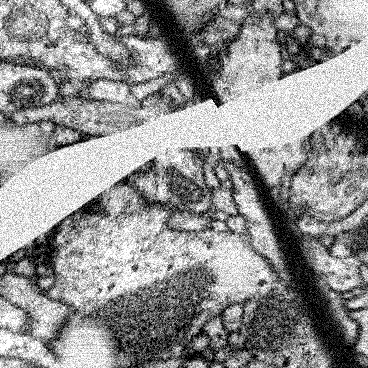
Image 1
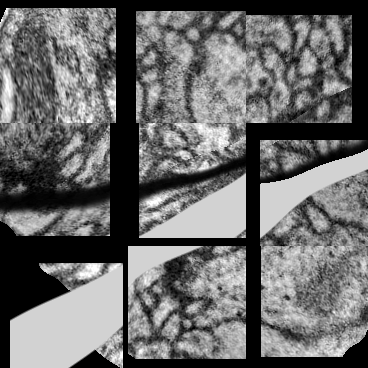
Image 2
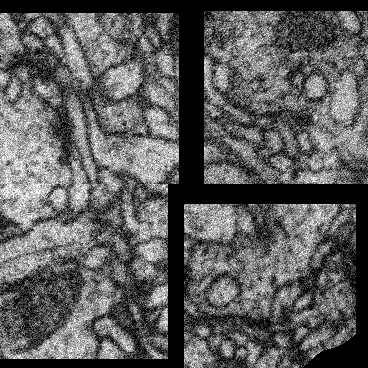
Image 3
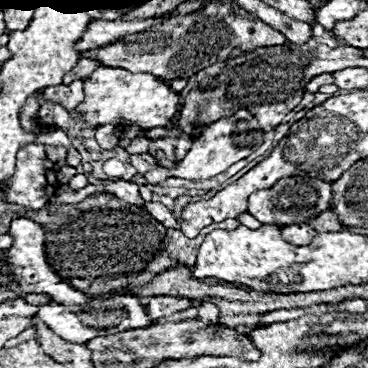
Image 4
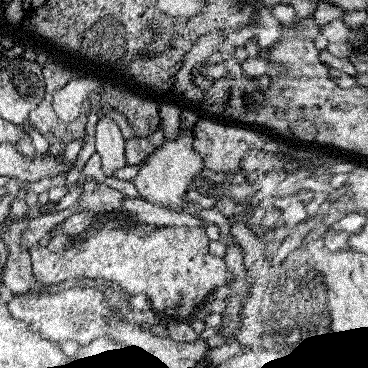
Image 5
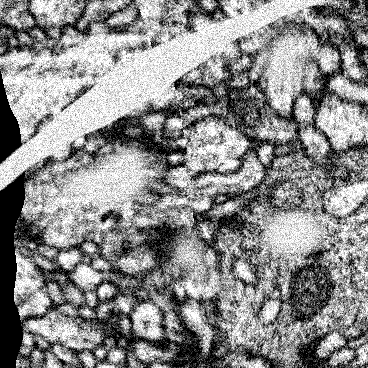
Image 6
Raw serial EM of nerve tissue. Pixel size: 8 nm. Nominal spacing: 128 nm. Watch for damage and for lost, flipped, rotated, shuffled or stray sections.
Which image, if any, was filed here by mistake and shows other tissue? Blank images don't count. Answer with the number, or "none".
4

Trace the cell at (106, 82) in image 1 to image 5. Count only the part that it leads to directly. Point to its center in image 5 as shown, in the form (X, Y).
(109, 142)

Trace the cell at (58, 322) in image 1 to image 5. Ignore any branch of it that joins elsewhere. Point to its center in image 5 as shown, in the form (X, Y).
(177, 359)

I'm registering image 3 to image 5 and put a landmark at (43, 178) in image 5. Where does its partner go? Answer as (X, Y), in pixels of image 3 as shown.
(55, 38)

